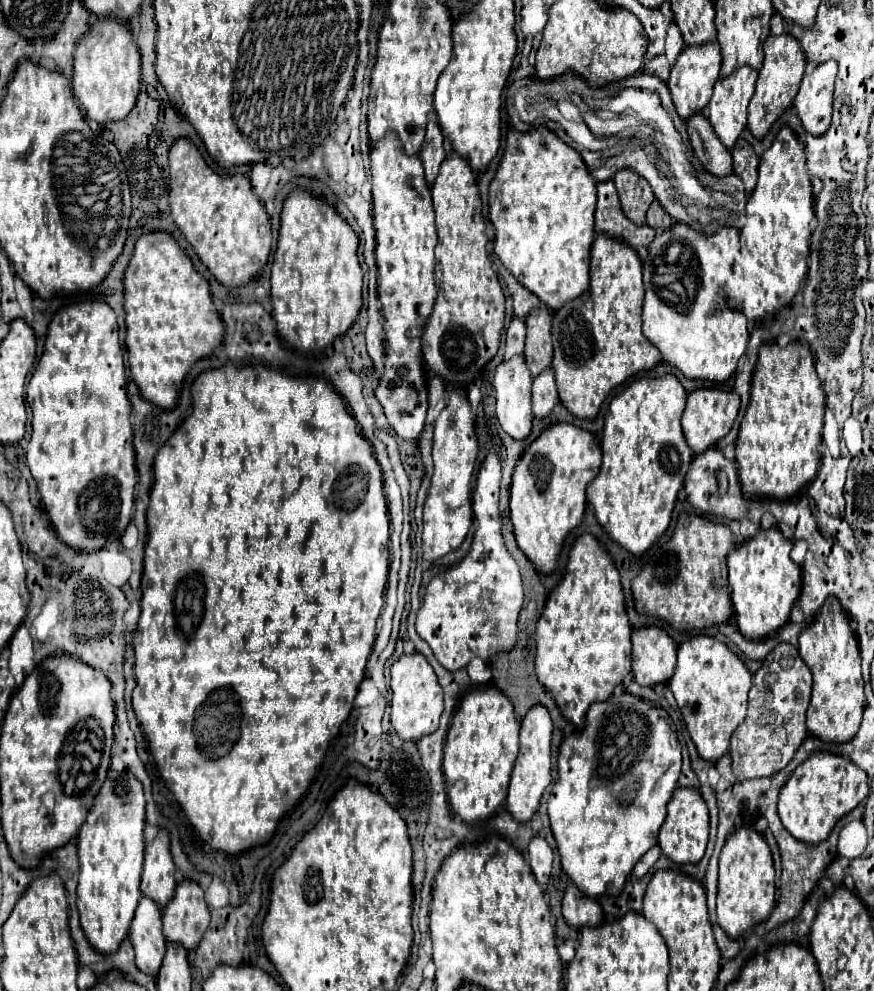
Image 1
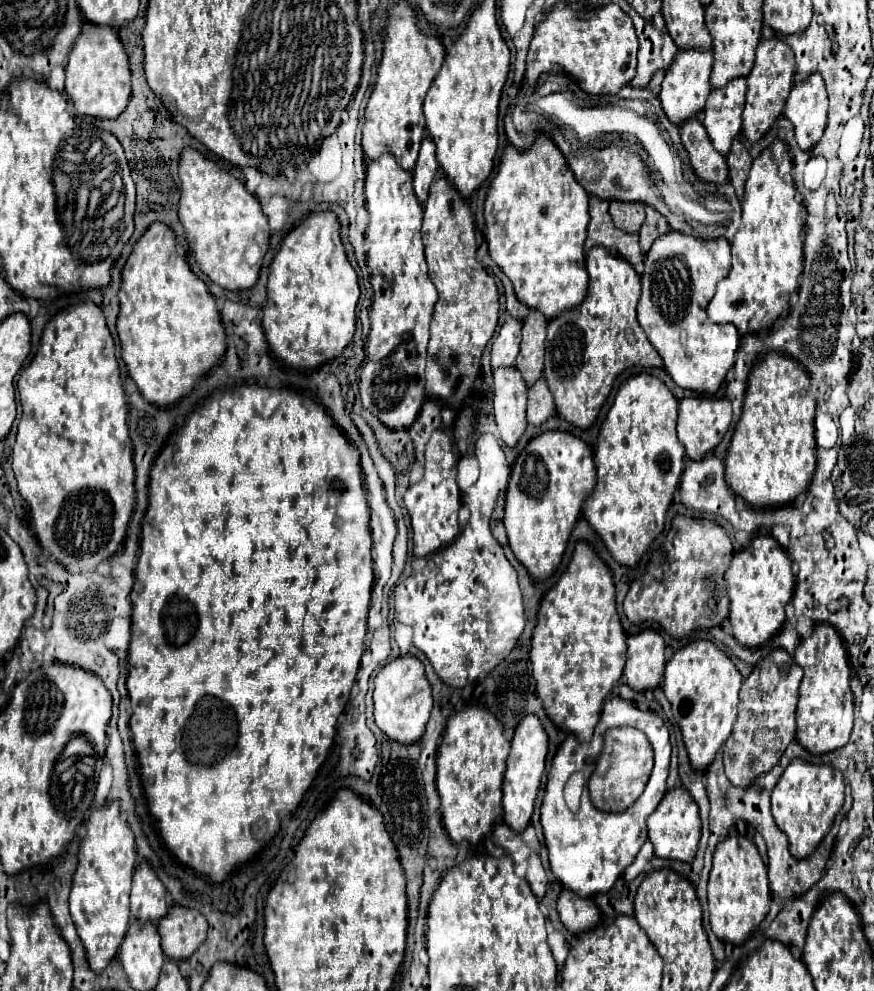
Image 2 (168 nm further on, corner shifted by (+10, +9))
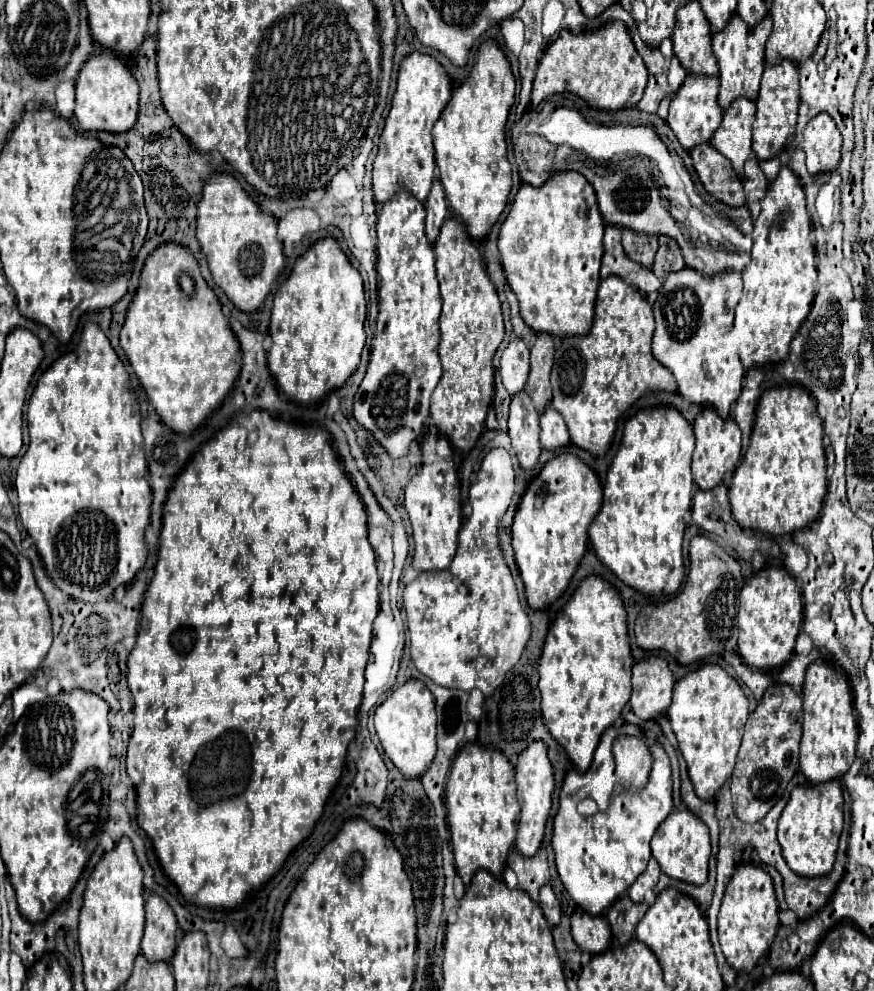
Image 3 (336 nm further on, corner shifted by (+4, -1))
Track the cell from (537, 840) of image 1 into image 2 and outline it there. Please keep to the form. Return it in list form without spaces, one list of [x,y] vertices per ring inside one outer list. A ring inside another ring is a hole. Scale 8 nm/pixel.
[[[532,854],[532,856],[528,858],[528,874],[526,874],[526,880],[528,880],[534,896],[536,896],[538,900],[542,900],[544,894],[546,894],[548,878],[546,878],[546,872],[544,872],[544,868],[542,868],[542,862],[540,862],[538,854]]]

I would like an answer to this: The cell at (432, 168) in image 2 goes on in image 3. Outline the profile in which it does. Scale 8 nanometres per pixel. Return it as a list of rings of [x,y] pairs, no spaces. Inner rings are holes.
[[[434,180],[434,184],[432,184],[432,190],[424,202],[424,208],[426,208],[426,236],[430,242],[434,242],[438,236],[438,230],[448,214],[446,194],[438,180]]]

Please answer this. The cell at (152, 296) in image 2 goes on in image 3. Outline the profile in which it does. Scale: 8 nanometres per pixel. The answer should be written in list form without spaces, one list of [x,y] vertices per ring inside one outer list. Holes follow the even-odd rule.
[[[164,242],[146,258],[138,290],[120,332],[120,346],[162,424],[178,434],[192,434],[204,418],[224,402],[240,374],[240,346],[222,314],[216,294],[204,282],[200,266],[190,250],[172,242]],[[186,280],[192,280],[192,290],[186,290]]]

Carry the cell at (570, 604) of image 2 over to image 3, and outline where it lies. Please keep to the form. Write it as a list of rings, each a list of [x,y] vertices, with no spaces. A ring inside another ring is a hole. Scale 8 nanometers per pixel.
[[[586,576],[566,606],[554,618],[540,656],[540,692],[542,692],[542,720],[556,742],[568,752],[580,772],[586,772],[602,732],[614,724],[622,708],[630,700],[630,668],[634,660],[628,648],[626,610],[616,588],[600,576]]]

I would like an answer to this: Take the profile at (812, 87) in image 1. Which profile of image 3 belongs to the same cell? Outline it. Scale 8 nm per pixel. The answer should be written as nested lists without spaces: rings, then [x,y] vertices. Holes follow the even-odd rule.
[[[816,114],[812,120],[808,120],[802,136],[808,172],[814,176],[818,172],[836,170],[840,162],[842,136],[834,126],[834,120],[826,114]]]

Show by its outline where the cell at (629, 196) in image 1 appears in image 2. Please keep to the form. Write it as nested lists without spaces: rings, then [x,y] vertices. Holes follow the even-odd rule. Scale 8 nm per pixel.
[[[610,202],[610,216],[616,228],[628,232],[628,234],[638,234],[640,226],[646,220],[644,206],[640,202],[628,204],[628,202]]]

